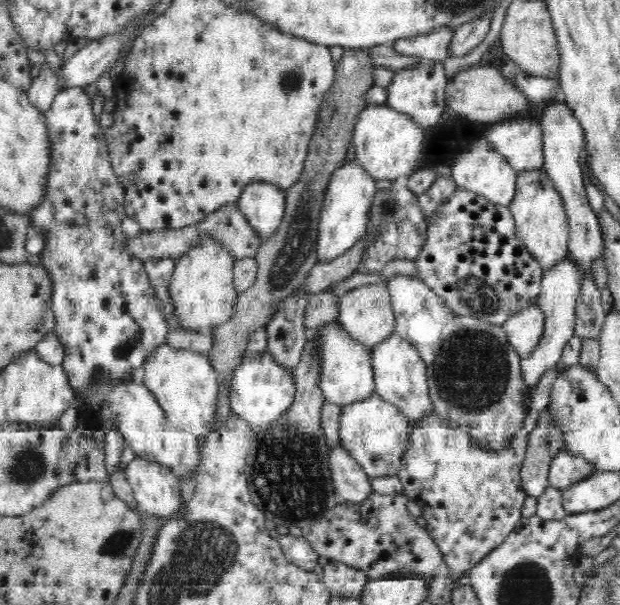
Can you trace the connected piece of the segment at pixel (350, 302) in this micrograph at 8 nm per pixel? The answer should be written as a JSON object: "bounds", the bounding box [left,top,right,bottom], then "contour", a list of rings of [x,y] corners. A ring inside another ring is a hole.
{"bounds":[336,283,395,351],"contour":[[[380,283],[361,285],[347,291],[339,299],[336,321],[341,325],[344,332],[352,337],[352,340],[366,346],[368,351],[381,344],[394,333],[395,329],[395,317],[387,285]]]}

